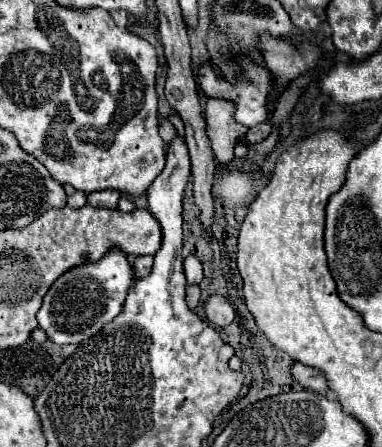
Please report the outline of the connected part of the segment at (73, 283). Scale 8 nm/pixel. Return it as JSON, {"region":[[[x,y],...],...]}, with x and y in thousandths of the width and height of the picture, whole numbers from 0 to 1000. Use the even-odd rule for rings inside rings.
{"region":[[[309,553],[277,562],[277,570],[246,588],[215,588],[188,597],[168,615],[157,615],[141,638],[126,647],[115,678],[94,705],[99,732],[120,740],[126,758],[147,772],[215,767],[251,749],[277,723],[288,723],[330,673],[330,651],[351,638],[351,602],[340,597],[340,579]]]}

